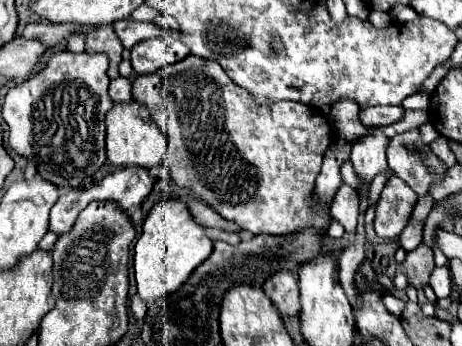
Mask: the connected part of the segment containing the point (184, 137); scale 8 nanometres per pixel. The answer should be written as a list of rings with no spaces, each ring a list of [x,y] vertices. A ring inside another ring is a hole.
[[[189,55],[185,57],[183,61],[175,63],[175,65],[167,65],[155,73],[147,73],[147,75],[135,75],[133,77],[133,101],[141,103],[147,107],[147,111],[151,113],[151,117],[157,121],[157,125],[161,127],[161,131],[165,133],[165,139],[167,139],[167,157],[165,157],[165,165],[169,169],[169,175],[173,177],[173,181],[179,185],[179,187],[185,187],[189,191],[193,191],[201,201],[205,201],[207,205],[211,205],[223,219],[227,221],[233,221],[237,223],[241,229],[253,233],[253,235],[259,235],[259,233],[267,233],[267,235],[289,235],[289,233],[299,233],[303,231],[305,227],[317,227],[319,231],[325,231],[329,227],[329,213],[323,213],[323,211],[313,211],[313,199],[311,199],[311,193],[313,193],[313,187],[315,187],[315,177],[319,175],[319,169],[321,169],[321,161],[323,161],[323,153],[327,151],[331,139],[333,139],[333,131],[331,131],[331,125],[329,125],[329,119],[323,117],[323,113],[315,107],[309,107],[309,105],[303,105],[303,103],[295,103],[295,101],[277,101],[277,103],[263,103],[263,105],[257,105],[253,101],[253,97],[249,95],[249,91],[245,91],[243,87],[235,85],[229,75],[221,69],[219,63],[215,61],[209,61],[209,59],[201,59],[201,57],[195,57],[195,55]]]

